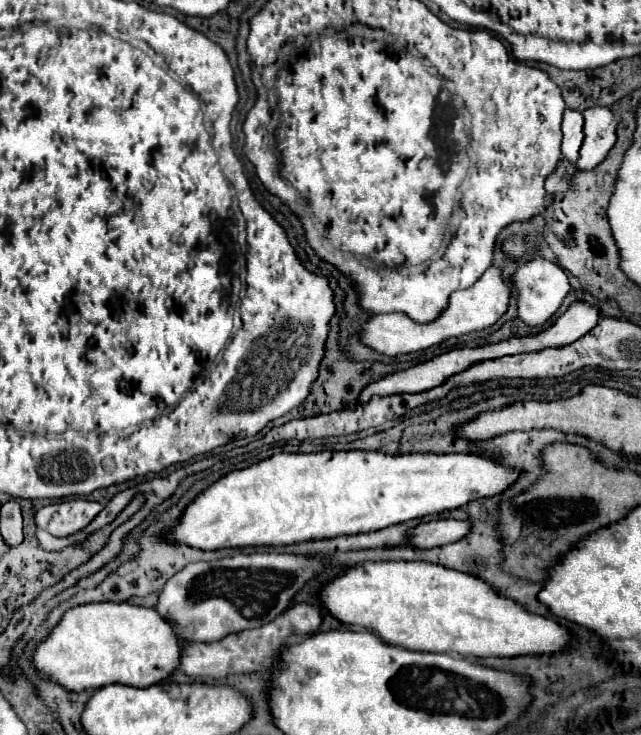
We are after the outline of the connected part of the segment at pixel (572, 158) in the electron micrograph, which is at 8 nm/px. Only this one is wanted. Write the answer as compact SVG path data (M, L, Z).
M564 110L564 140L562 140L562 154L564 158L568 158L568 162L576 162L578 160L578 152L584 140L584 132L582 132L582 112L578 110Z

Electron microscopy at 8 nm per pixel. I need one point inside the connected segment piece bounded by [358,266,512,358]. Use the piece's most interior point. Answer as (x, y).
(480, 306)

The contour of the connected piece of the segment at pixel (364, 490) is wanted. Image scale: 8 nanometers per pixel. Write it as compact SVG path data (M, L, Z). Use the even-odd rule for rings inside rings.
M342 450L276 454L206 488L166 536L200 550L286 546L388 528L506 492L520 472L478 454L384 454Z

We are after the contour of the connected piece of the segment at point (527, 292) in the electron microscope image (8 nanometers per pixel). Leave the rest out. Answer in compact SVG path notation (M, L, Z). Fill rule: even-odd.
M536 258L522 264L514 274L514 284L518 290L518 316L526 326L532 326L532 328L546 324L556 314L564 296L570 290L566 272L558 264L544 258Z

